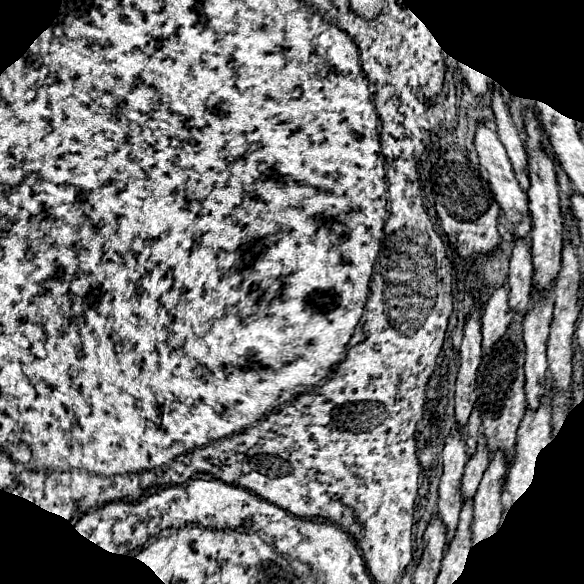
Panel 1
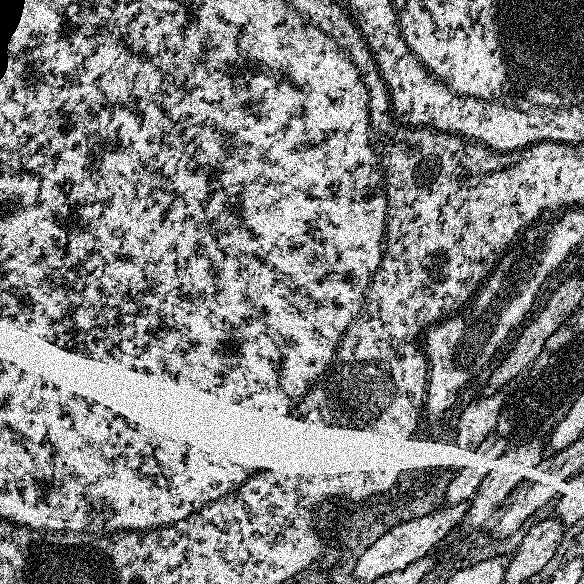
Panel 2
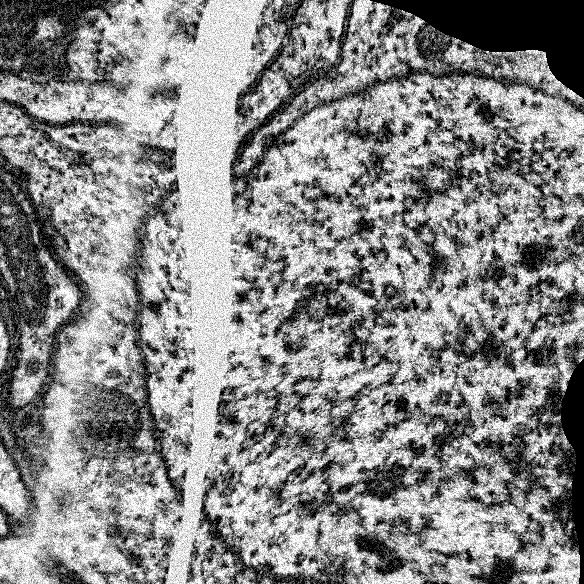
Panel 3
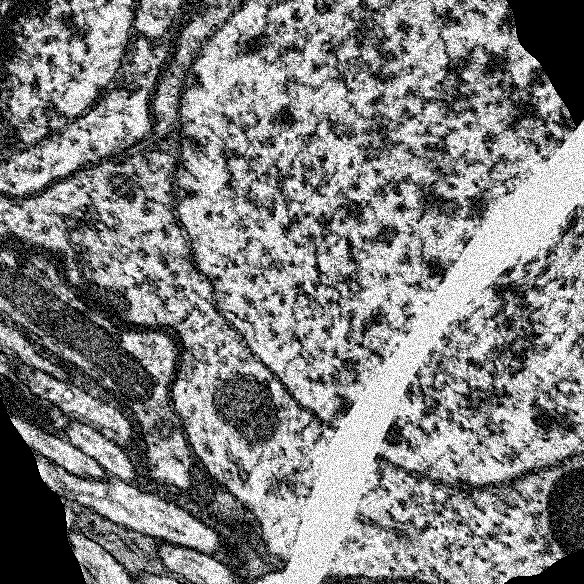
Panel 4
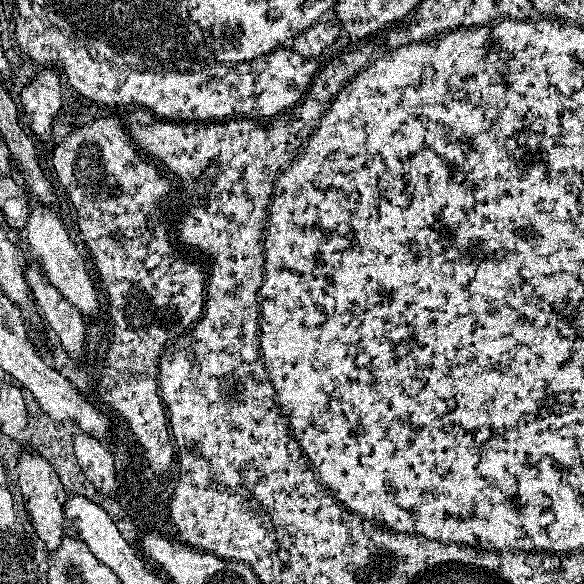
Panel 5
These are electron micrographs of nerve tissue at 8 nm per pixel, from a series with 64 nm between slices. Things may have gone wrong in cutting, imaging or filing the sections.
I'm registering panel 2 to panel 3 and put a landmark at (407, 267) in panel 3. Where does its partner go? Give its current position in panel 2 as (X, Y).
(170, 171)

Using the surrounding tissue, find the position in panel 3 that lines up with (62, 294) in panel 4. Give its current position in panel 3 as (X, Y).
(20, 195)

